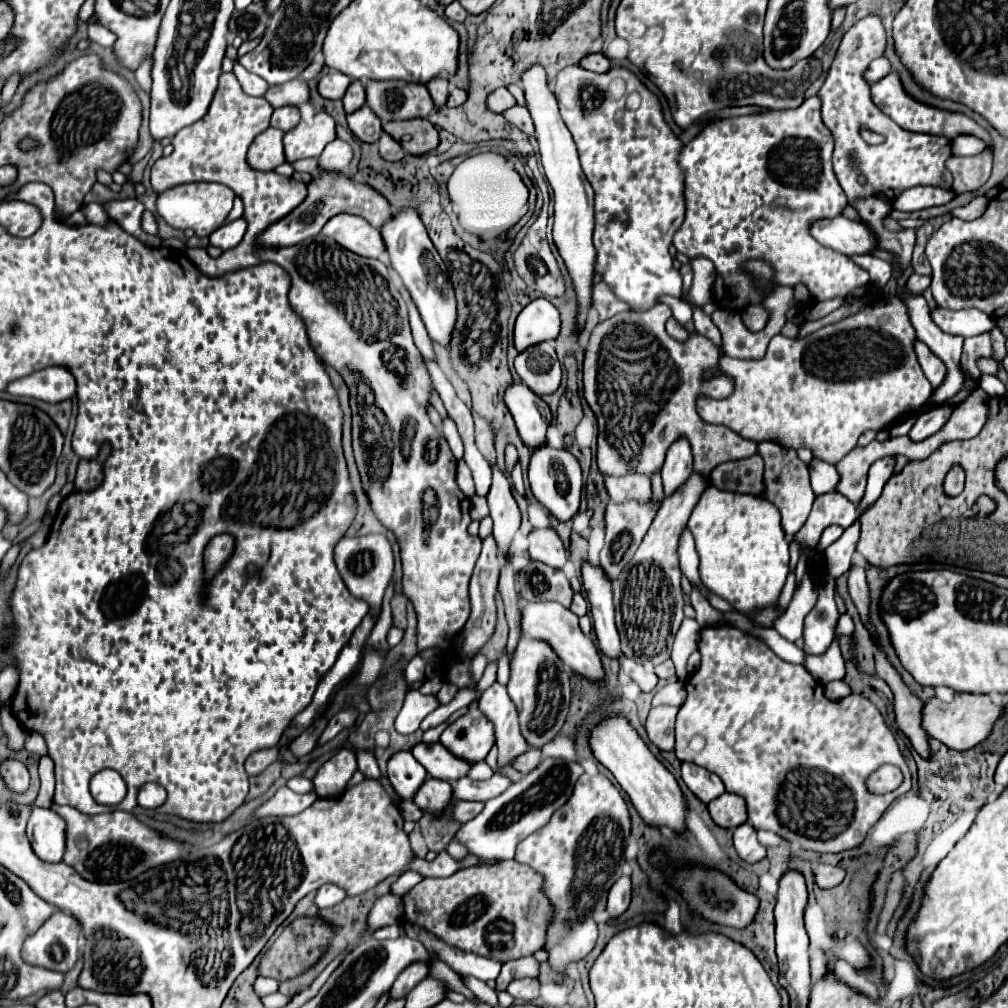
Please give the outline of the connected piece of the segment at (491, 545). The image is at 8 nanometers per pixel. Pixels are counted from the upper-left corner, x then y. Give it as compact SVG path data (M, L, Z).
M489 534L483 540L483 550L481 556L477 560L477 566L473 570L471 576L471 584L469 584L469 596L471 596L471 616L465 624L463 630L463 652L467 658L473 658L473 654L489 640L489 636L493 634L495 628L495 620L497 620L497 612L495 612L495 592L497 592L497 580L499 580L499 568L501 562L497 558L497 544L493 542L493 534Z

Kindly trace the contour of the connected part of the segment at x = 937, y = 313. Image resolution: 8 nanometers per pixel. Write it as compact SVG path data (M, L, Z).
M937 306L937 308L931 310L931 318L947 334L957 334L957 336L963 336L963 338L989 332L995 326L993 318L989 318L985 312L975 310L975 308L955 312L955 310Z

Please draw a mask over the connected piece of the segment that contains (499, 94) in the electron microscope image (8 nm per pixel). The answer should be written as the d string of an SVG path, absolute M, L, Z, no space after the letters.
M505 87L497 88L487 97L486 101L487 108L498 114L515 104L515 98Z

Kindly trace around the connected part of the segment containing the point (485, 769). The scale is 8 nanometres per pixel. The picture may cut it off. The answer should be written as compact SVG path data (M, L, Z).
M485 762L475 764L475 766L471 768L471 772L469 772L469 778L471 778L471 780L487 780L489 776L493 776L493 772L491 772L491 768L489 768Z

